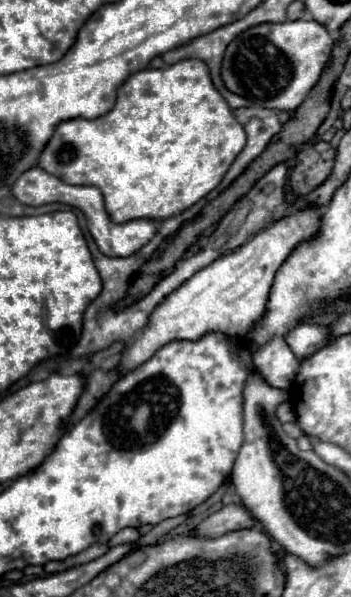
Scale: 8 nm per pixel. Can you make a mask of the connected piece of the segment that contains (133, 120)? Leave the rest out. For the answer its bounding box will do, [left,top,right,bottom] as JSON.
[39,58,247,224]

